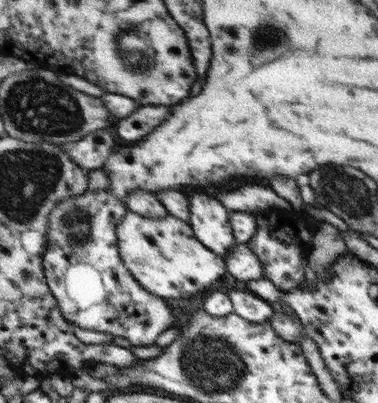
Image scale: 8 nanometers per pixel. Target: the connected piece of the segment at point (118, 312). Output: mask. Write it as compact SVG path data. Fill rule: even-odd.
M85 190L83 194L59 200L47 214L46 247L43 250L42 265L50 292L58 301L58 307L67 323L73 322L77 328L109 333L110 337L123 337L130 345L150 346L165 328L176 323L179 309L165 305L165 299L147 293L145 289L125 269L115 237L115 224L126 215L126 207L109 190Z

